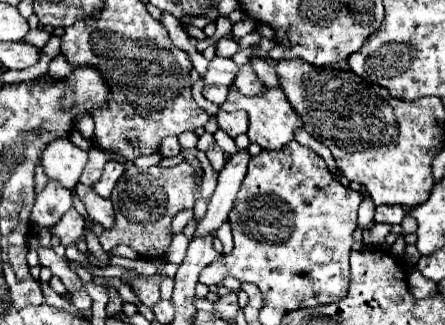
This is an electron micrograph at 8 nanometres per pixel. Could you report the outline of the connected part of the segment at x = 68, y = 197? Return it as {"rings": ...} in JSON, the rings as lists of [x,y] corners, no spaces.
{"rings":[[[48,182],[44,192],[36,196],[36,202],[32,206],[30,224],[38,228],[52,228],[62,214],[66,214],[72,208],[72,192],[62,188],[56,182]]]}

